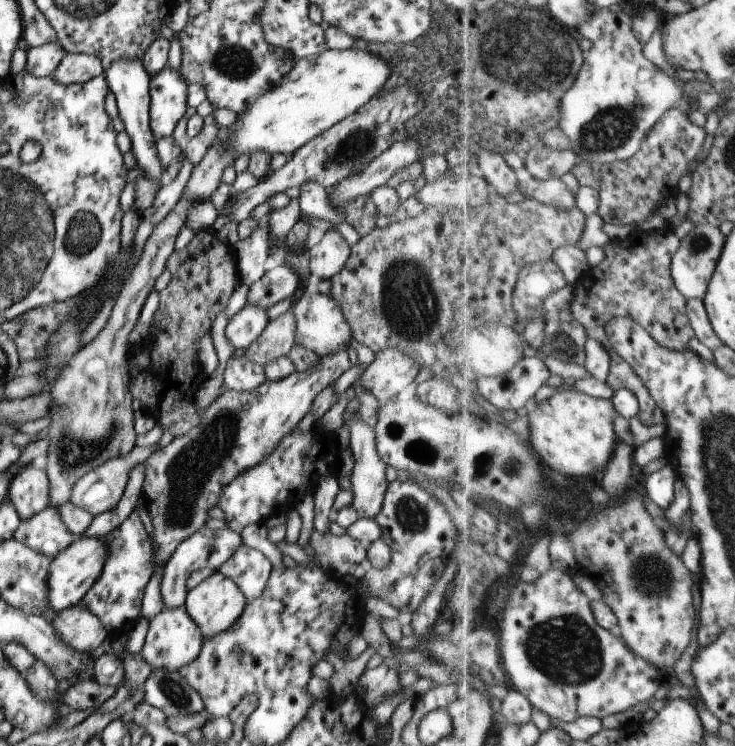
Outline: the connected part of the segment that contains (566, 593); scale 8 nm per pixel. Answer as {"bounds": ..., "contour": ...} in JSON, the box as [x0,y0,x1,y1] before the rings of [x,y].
{"bounds":[502,567,667,723],"contour":[[[552,567],[541,574],[536,583],[520,580],[510,592],[503,610],[502,658],[506,658],[505,670],[510,685],[526,694],[534,707],[552,718],[571,723],[582,716],[603,719],[626,712],[652,700],[666,679],[667,674],[663,670],[636,655],[622,636],[613,634],[598,623],[593,601],[580,590],[570,572]]]}

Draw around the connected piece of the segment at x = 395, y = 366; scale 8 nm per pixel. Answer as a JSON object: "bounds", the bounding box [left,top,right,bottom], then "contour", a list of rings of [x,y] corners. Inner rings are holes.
{"bounds":[360,347,422,406],"contour":[[[395,347],[380,350],[375,356],[372,364],[368,366],[360,378],[362,387],[374,395],[382,406],[397,398],[403,389],[414,382],[422,366],[413,357]]]}

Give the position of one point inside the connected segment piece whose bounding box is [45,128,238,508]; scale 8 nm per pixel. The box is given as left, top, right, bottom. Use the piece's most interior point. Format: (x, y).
(92, 421)

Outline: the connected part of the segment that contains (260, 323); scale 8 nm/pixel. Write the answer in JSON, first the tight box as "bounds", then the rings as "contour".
{"bounds":[226,303,268,348],"contour":[[[248,303],[230,318],[226,326],[226,339],[235,348],[247,348],[256,341],[268,322],[268,309]]]}

